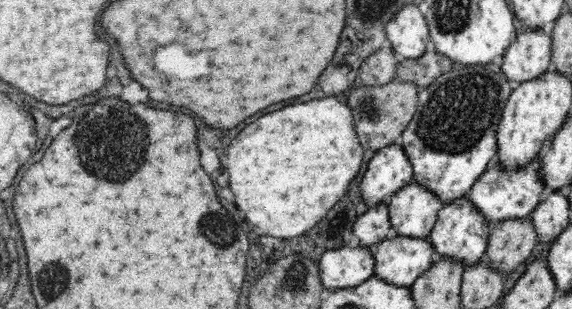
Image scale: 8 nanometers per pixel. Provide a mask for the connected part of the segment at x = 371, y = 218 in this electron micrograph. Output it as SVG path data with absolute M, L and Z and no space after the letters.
M380 202L364 212L353 224L353 233L361 246L374 246L386 238L394 238L397 232L390 222L387 202Z

